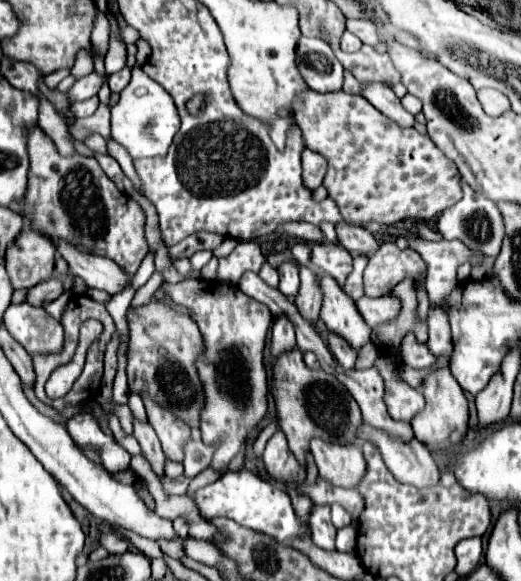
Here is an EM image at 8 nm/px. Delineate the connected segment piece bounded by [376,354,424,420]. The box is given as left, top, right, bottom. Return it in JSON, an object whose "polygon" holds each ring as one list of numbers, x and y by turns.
{"polygon":[[384,354,376,360,376,368,382,372,382,378,386,382,384,402,394,420,410,420,416,412,420,412,424,408,424,398,422,398,420,390,404,384,400,380,396,366,390,364]]}

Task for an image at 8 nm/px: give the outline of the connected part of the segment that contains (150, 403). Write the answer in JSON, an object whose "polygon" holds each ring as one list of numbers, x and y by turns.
{"polygon":[[142,392,142,400,146,406,148,422,156,430,166,458,182,462,182,444,190,438,190,428,186,426,184,420,178,420,178,416,174,416,174,412,158,406,156,400,152,400,148,396,148,392]]}

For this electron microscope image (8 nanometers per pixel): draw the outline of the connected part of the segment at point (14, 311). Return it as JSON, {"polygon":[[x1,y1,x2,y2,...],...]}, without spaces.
{"polygon":[[28,302,10,304,4,312,4,324,8,332,26,348,30,354,48,354,62,348,62,326,56,318,46,314,42,308]]}

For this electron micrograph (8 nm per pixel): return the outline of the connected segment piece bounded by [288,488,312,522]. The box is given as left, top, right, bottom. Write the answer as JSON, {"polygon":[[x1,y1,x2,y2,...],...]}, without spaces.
{"polygon":[[292,488,288,490,288,494,290,494,290,498,292,498,292,506,294,506,298,518,300,518,302,522,306,522,306,520,308,520,308,514,310,514,310,508,312,508,310,498,306,498,306,496,298,494,298,492,294,492]]}

